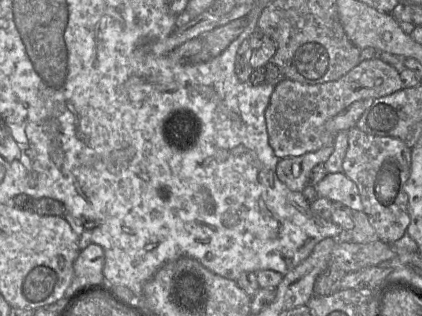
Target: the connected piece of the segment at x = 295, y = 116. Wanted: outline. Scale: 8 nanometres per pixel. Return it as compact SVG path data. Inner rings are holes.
M378 58L362 60L338 80L327 83L309 85L285 78L275 86L265 111L269 144L279 159L298 157L333 146L336 135L326 129L329 120L356 101L378 99L403 88L400 73Z

